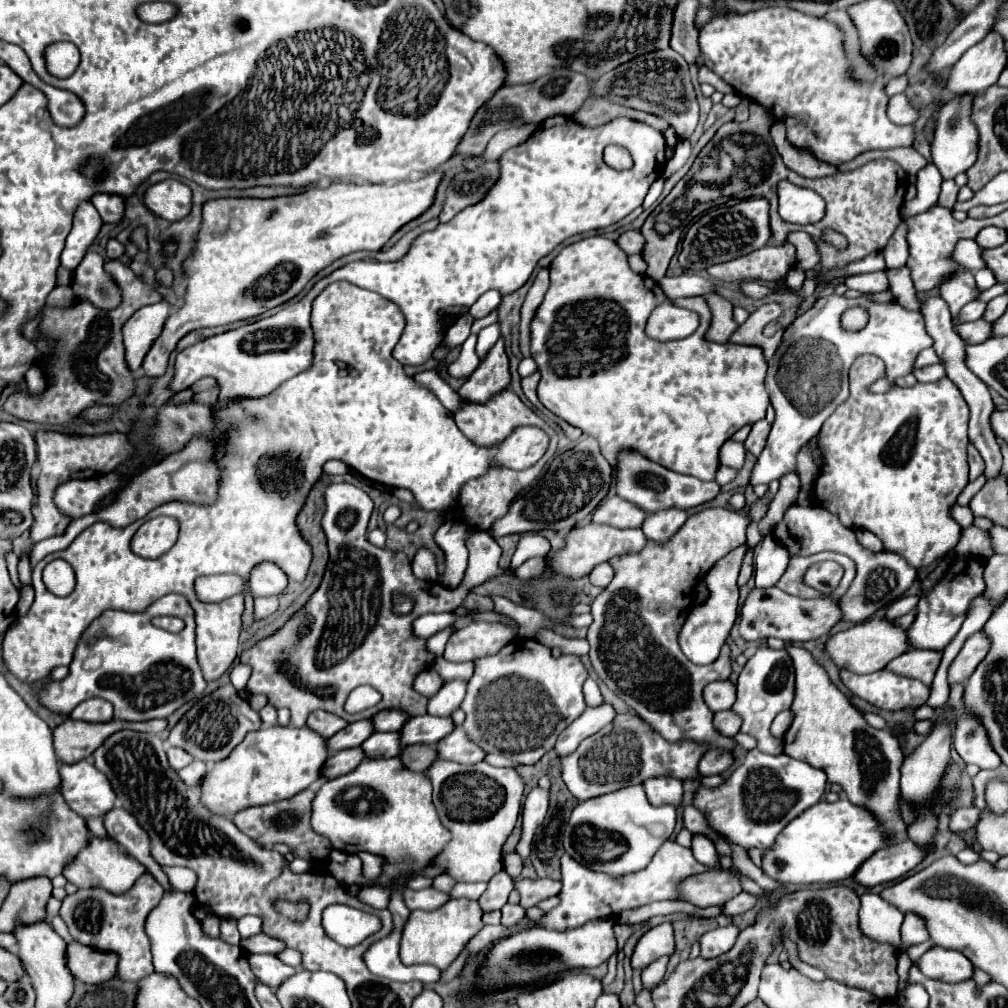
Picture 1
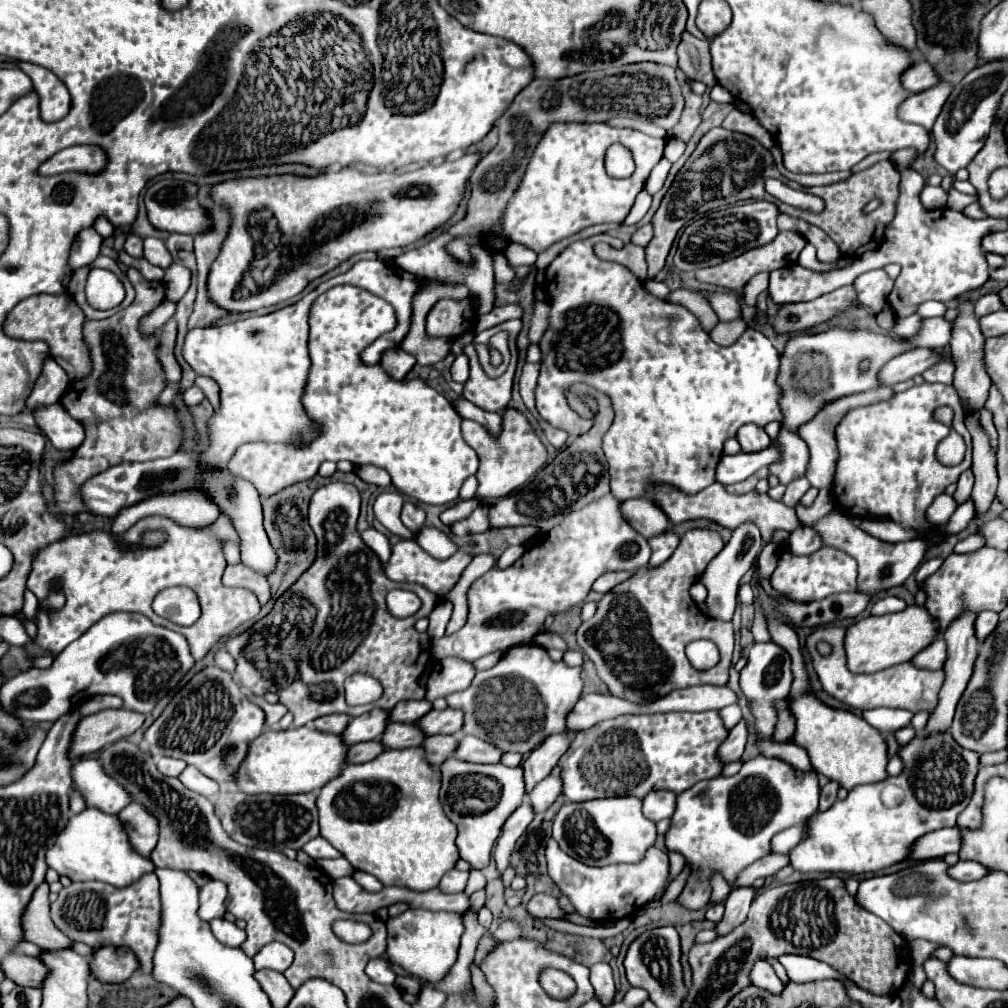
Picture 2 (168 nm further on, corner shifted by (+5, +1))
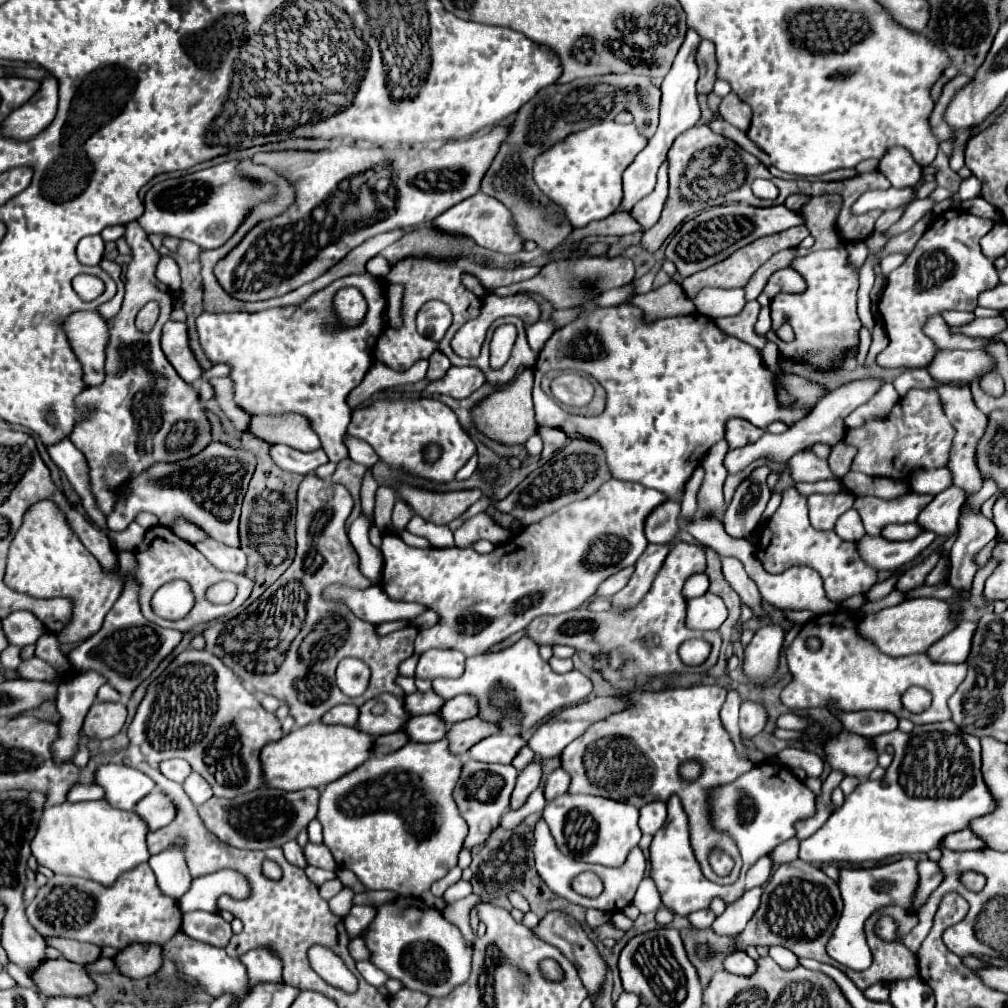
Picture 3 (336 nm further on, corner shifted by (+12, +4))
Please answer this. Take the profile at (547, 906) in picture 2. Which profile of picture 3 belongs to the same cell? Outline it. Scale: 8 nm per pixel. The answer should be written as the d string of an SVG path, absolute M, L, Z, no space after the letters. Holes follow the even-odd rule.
M548 912L548 916L544 916L540 920L540 924L536 928L532 928L532 932L540 940L544 940L544 942L556 946L558 950L562 950L562 954L576 966L576 970L580 974L580 980L582 980L584 988L588 990L590 998L596 998L600 994L600 988L602 988L604 976L606 976L606 962L600 956L600 952L594 946L594 942L584 934L584 930L580 928L580 924L572 916L568 916L564 912Z

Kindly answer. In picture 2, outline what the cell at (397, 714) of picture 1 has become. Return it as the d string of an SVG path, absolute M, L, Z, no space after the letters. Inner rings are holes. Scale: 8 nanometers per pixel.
M421 699L421 701L399 701L391 711L391 721L393 723L417 723L427 711L431 709L431 703Z

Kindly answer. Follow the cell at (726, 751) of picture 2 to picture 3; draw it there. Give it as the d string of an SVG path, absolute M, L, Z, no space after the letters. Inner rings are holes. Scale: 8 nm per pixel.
M744 702L740 708L740 730L746 736L756 736L768 722L768 710L760 702Z

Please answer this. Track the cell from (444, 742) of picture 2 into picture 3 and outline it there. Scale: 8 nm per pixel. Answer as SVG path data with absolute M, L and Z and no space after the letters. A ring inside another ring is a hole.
M476 716L476 718L452 724L446 738L450 742L450 750L458 756L464 756L464 754L468 754L468 748L472 748L474 744L478 744L480 740L484 740L496 732L500 732L500 728L496 728L496 724L488 724L486 720L480 720Z

